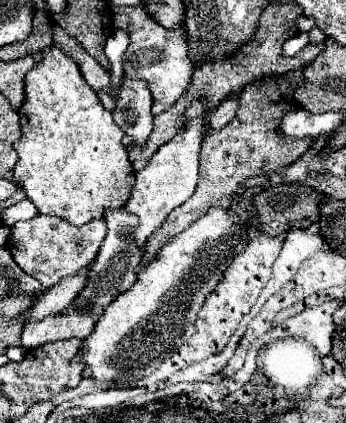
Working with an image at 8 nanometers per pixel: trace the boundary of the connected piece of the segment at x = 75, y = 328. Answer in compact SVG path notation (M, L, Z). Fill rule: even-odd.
M86 306L84 312L82 308L70 308L60 314L52 314L40 322L28 322L22 332L22 346L26 350L32 350L40 344L48 342L58 342L66 338L88 338L96 320L90 308Z

